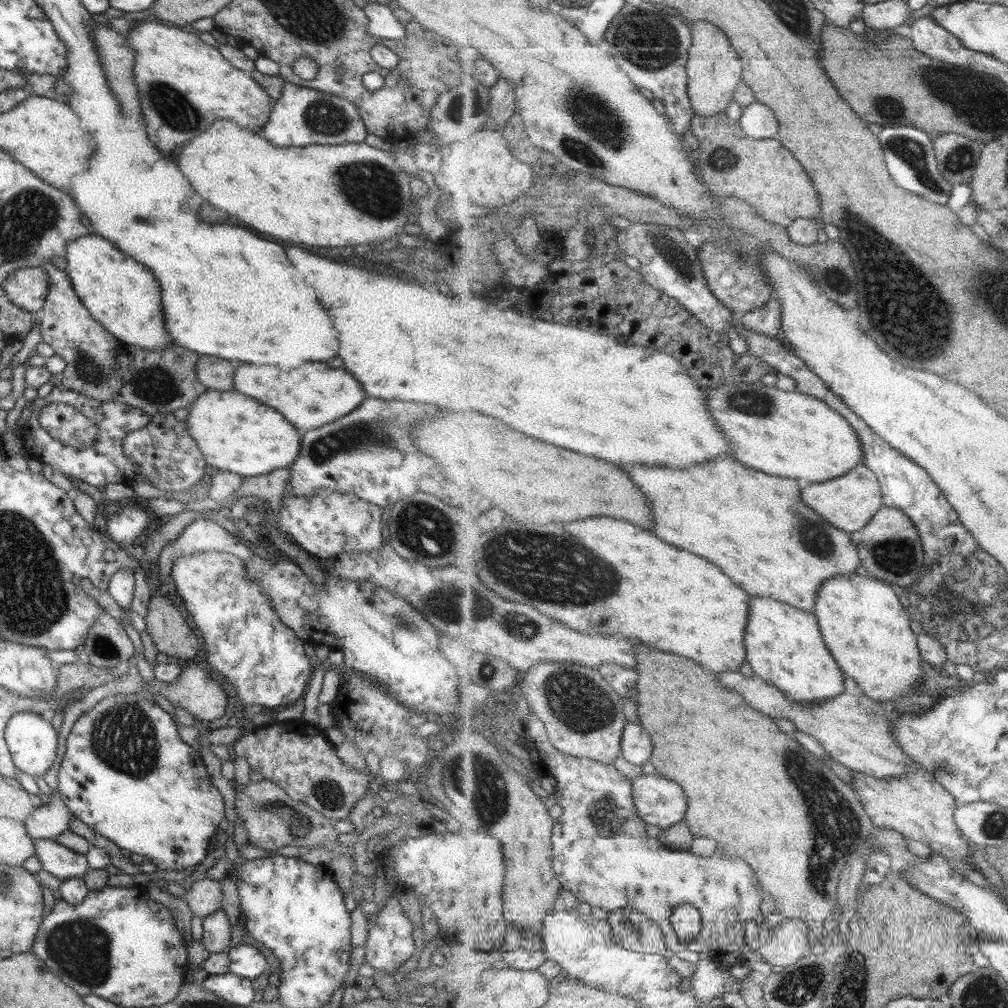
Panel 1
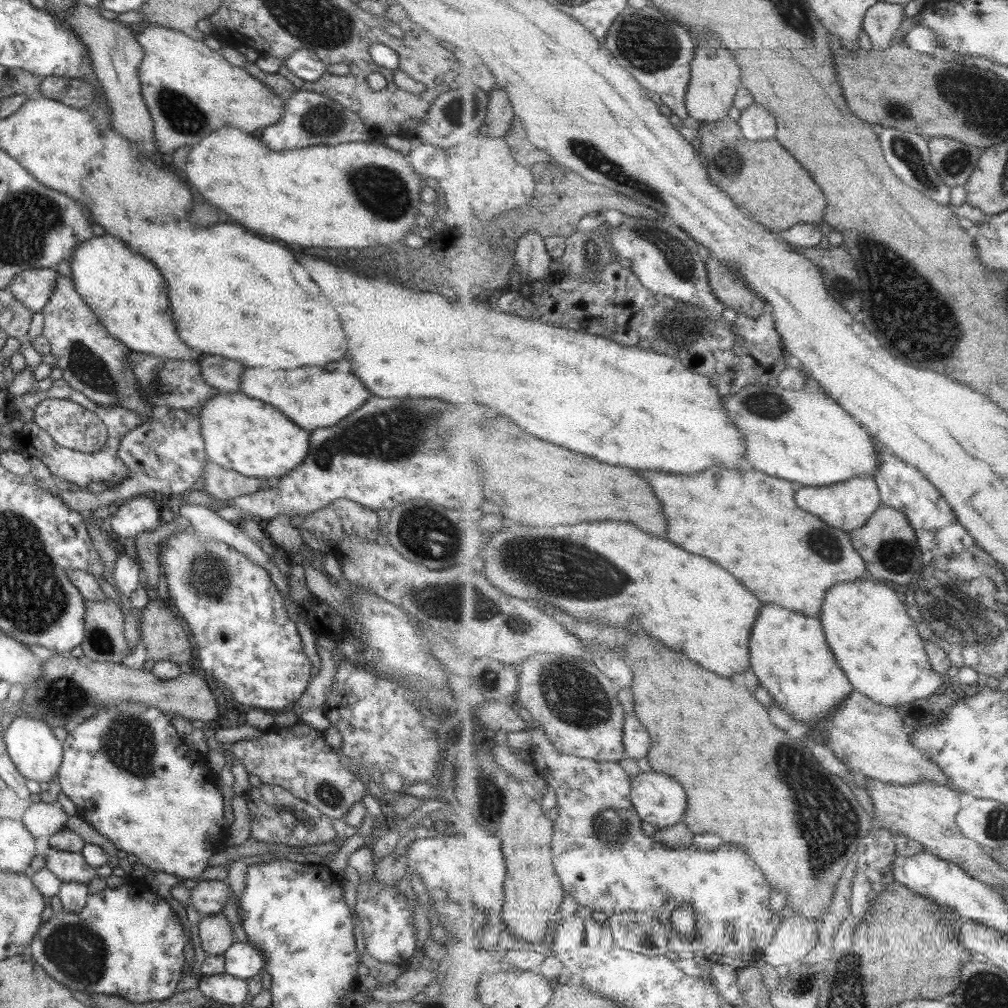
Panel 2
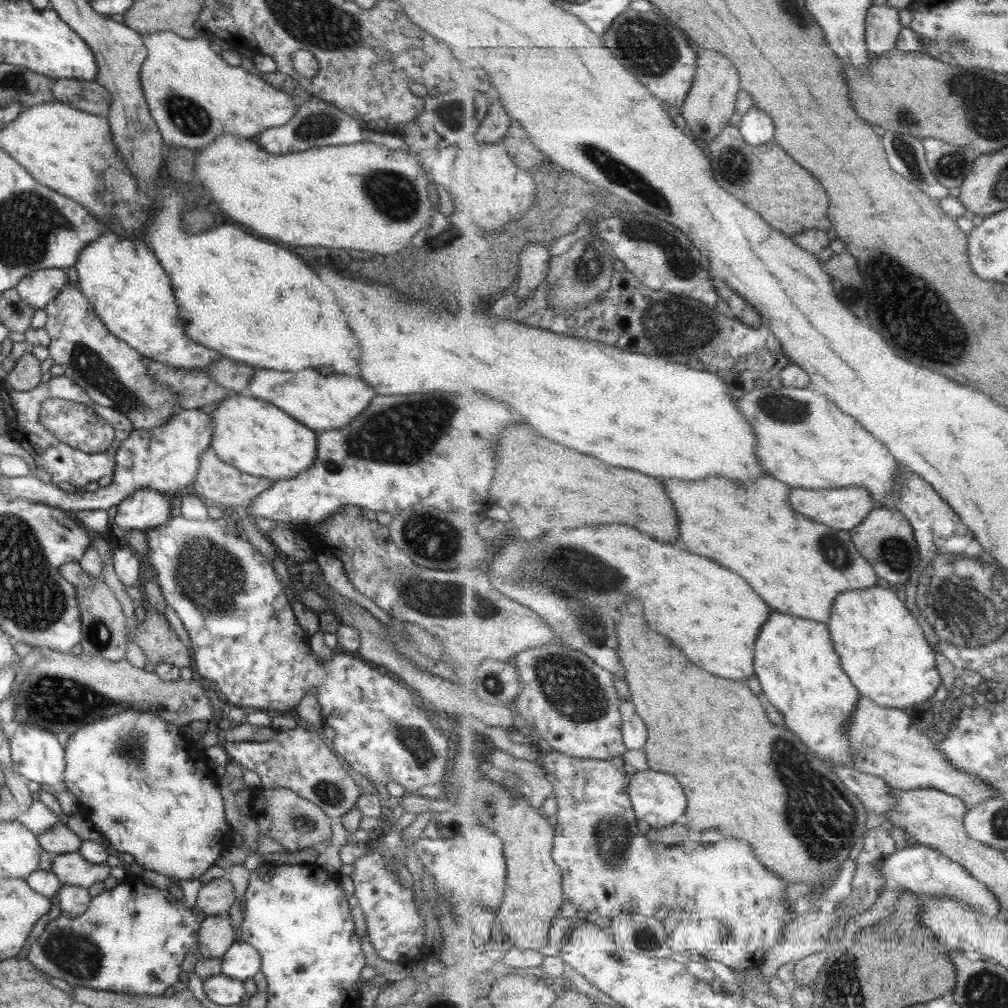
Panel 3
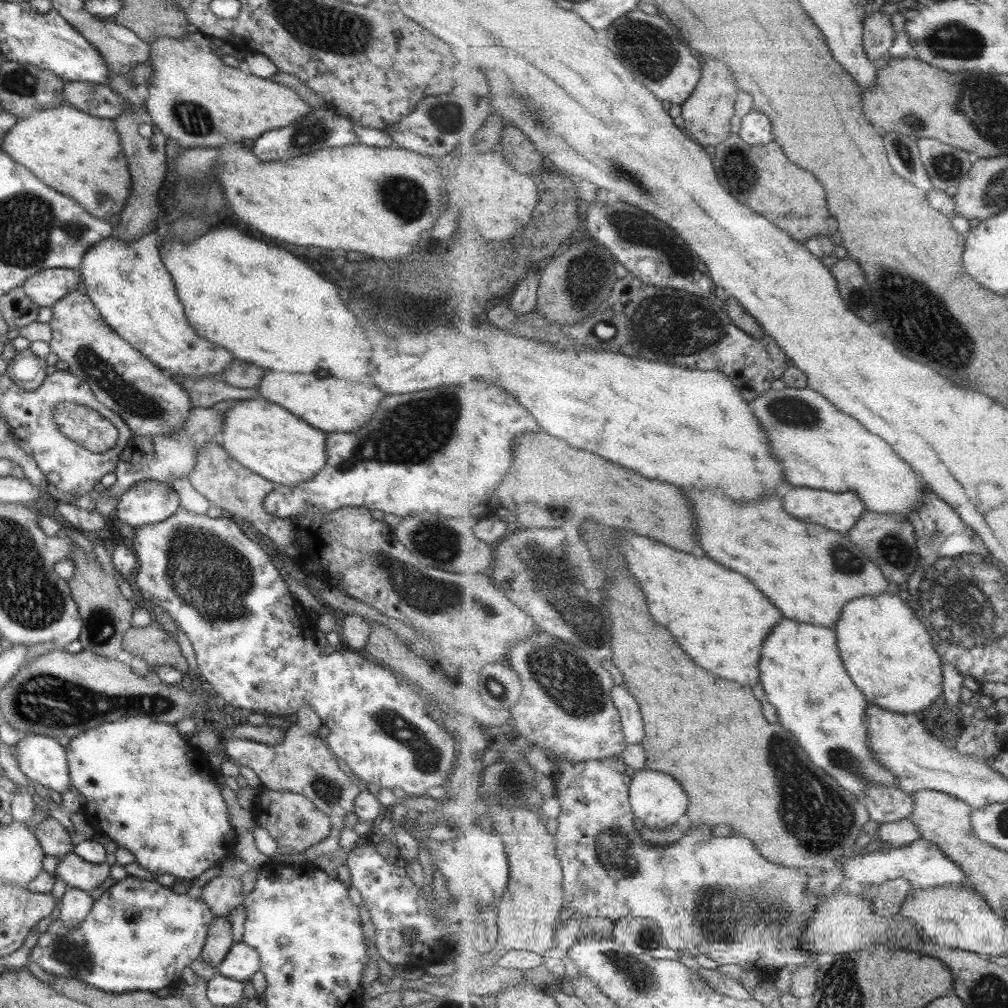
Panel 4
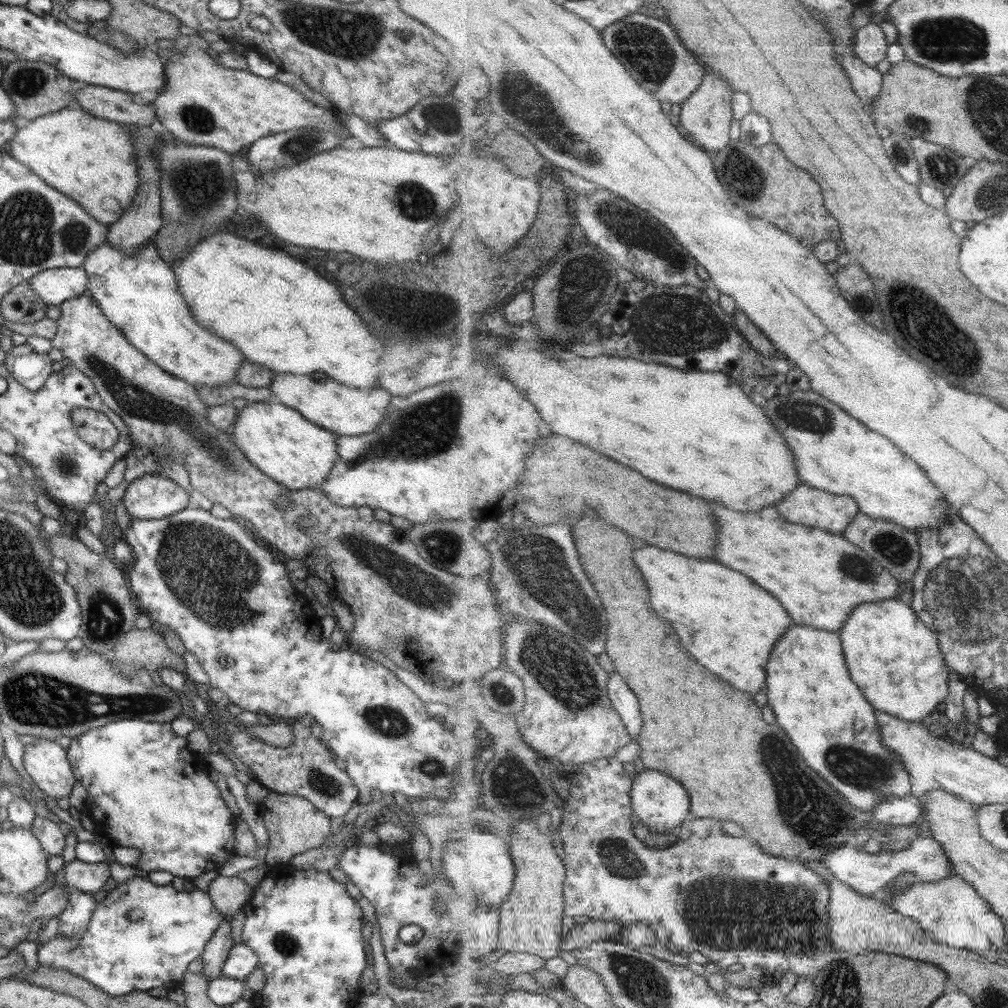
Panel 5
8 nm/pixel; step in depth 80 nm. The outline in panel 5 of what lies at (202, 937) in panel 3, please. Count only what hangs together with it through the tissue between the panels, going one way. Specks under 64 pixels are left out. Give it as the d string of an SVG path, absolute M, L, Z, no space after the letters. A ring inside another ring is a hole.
M224 919L216 928L200 956L203 966L203 972L200 975L208 982L221 976L222 965L227 959L230 948L234 945L231 935L229 935L231 934L230 930L229 922Z

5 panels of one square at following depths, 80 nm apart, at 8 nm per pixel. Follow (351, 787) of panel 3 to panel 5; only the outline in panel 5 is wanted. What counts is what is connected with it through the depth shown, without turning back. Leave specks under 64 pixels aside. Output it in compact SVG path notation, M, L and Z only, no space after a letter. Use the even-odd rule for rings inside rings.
M307 714L295 722L292 725L293 740L285 748L272 747L240 729L230 731L228 746L237 759L254 774L255 781L268 791L300 796L328 817L339 818L360 800L358 788L347 773L335 766L335 757L327 746L310 735L310 727L314 722Z

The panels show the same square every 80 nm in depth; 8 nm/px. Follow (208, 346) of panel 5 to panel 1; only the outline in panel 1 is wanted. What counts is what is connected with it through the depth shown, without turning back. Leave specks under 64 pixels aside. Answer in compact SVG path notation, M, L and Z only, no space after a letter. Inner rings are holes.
M97 234L72 240L65 252L66 276L75 294L89 314L119 343L143 350L175 345L164 325L159 284L146 266Z

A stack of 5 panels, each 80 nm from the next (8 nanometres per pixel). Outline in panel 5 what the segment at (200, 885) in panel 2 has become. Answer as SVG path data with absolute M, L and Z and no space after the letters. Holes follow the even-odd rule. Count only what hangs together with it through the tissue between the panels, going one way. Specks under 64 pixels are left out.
M217 875L209 884L207 896L212 905L223 915L232 916L252 897L253 889L237 876Z

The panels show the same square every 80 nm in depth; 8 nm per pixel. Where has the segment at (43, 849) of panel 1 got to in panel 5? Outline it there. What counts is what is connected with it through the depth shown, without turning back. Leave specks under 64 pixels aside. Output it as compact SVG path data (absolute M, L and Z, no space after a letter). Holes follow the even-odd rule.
M76 858L69 861L64 868L65 884L71 889L79 890L85 894L92 895L102 890L103 884L109 878L108 864L105 861L86 863Z

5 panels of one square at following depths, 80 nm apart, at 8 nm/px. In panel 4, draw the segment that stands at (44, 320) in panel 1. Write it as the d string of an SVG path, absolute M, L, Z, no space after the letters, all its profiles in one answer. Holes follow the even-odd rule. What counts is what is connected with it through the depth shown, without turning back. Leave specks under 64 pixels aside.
M70 292L51 306L50 352L67 364L67 370L81 379L103 406L117 413L134 435L169 436L178 432L192 406L187 391L138 350L115 334L101 318L87 295Z

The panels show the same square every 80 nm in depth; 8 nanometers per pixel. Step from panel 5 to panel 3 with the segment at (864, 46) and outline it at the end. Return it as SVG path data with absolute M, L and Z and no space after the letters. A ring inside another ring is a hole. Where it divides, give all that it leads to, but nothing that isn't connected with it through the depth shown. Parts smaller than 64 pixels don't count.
M879 5L870 9L866 19L866 44L873 54L881 55L897 47L901 26L901 16L897 8Z

